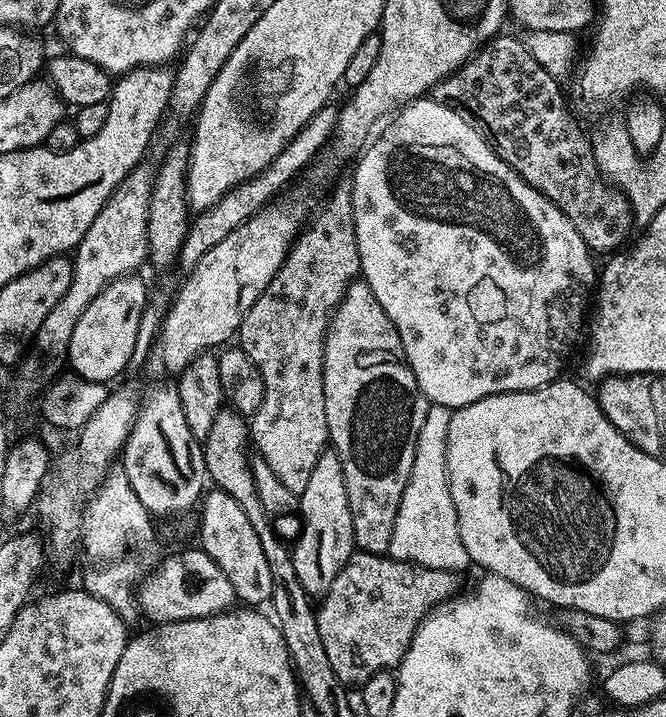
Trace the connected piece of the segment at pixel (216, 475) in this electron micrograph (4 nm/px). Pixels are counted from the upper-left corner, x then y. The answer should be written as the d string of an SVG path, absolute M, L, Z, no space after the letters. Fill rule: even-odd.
M225 406L220 409L218 418L214 418L214 426L210 426L210 434L202 441L206 476L212 480L217 489L224 491L238 502L254 531L258 536L275 536L272 523L268 521L266 510L262 510L262 498L258 494L258 486L252 473L252 456L250 455L250 424L235 408ZM249 448L249 452L248 452Z

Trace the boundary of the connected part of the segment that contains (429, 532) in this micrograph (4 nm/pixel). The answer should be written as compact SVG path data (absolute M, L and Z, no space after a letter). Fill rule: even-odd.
M429 403L426 422L422 422L422 431L418 434L418 446L414 446L414 466L410 470L410 478L398 506L398 518L394 518L394 534L390 538L387 555L393 560L405 560L407 564L420 564L424 568L460 574L464 567L472 564L472 559L470 554L466 554L466 546L462 546L454 498L450 498L448 485L448 431L452 413L453 409Z

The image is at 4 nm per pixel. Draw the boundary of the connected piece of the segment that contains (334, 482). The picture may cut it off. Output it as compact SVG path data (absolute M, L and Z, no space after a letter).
M326 450L321 454L314 465L314 471L310 473L310 483L304 492L299 493L299 497L304 528L294 541L290 553L298 582L309 597L320 598L328 591L334 578L338 578L354 551L346 474L342 470L340 455L336 451Z

